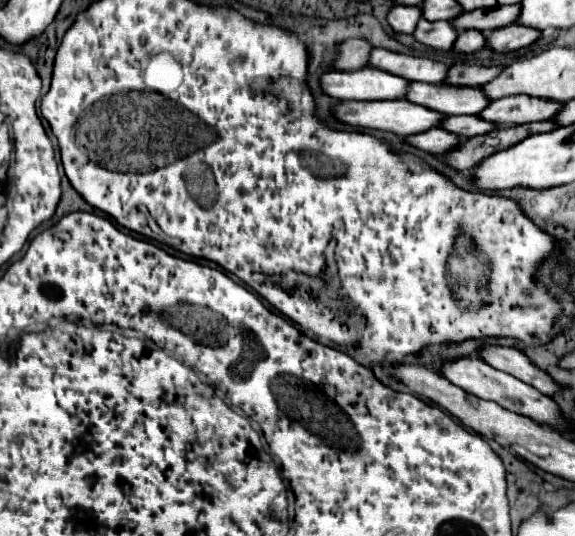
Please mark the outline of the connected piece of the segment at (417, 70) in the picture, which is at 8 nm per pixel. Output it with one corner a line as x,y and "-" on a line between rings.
372,49
370,65
384,69
388,73
396,73
400,77
408,77
410,81
424,81
424,83
442,83
448,77
448,65
426,59
426,57
412,57
394,53
388,49

